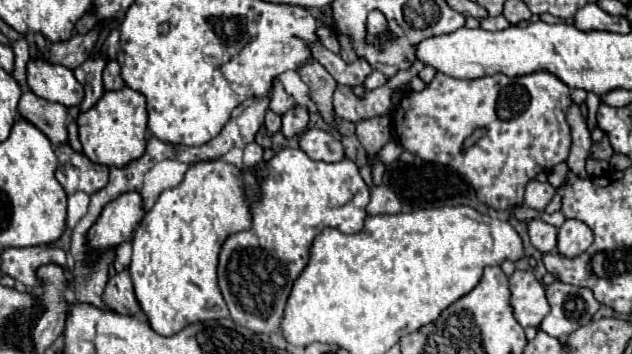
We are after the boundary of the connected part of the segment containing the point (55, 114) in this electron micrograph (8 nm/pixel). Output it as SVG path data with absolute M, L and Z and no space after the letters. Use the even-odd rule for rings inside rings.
M29 90L19 100L19 114L23 120L37 126L51 140L53 146L67 142L67 108L65 106L55 106L53 102L47 102Z

